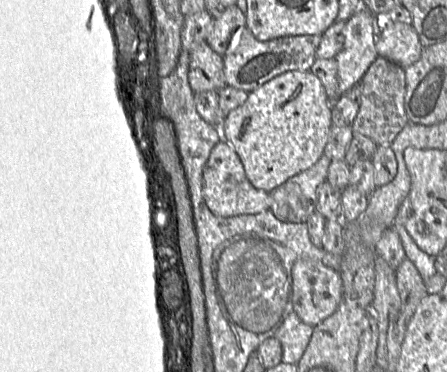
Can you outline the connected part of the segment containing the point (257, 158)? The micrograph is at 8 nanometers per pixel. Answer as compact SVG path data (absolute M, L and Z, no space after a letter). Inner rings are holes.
M308 70L285 72L279 76L274 77L259 88L255 89L253 92L250 92L248 94L248 98L242 105L238 106L226 115L224 121L222 122L225 136L225 140L223 140L222 142L228 142L233 147L244 166L246 176L251 184L255 188L269 193L276 187L286 182L291 177L299 174L304 170L309 169L315 162L317 162L321 158L327 144L330 129L332 127L332 106L333 105L329 103L323 84L321 83L320 79L311 71Z

